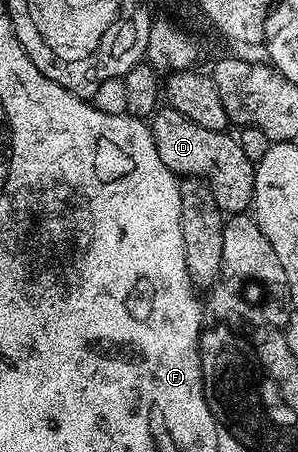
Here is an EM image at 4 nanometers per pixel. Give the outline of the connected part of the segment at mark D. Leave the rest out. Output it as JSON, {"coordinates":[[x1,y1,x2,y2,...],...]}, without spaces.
{"coordinates":[[166,106,155,111,150,133,156,142,160,162,179,177,197,176,205,180,223,214,242,214,253,205,256,165,244,155,244,150,240,150,237,139,229,131,204,130,204,126,196,126,196,122]]}

